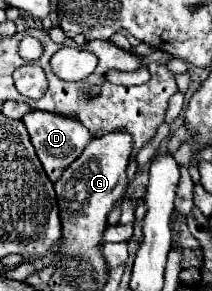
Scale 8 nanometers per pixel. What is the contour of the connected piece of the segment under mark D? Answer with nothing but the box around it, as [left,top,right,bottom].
[22,110,92,182]

